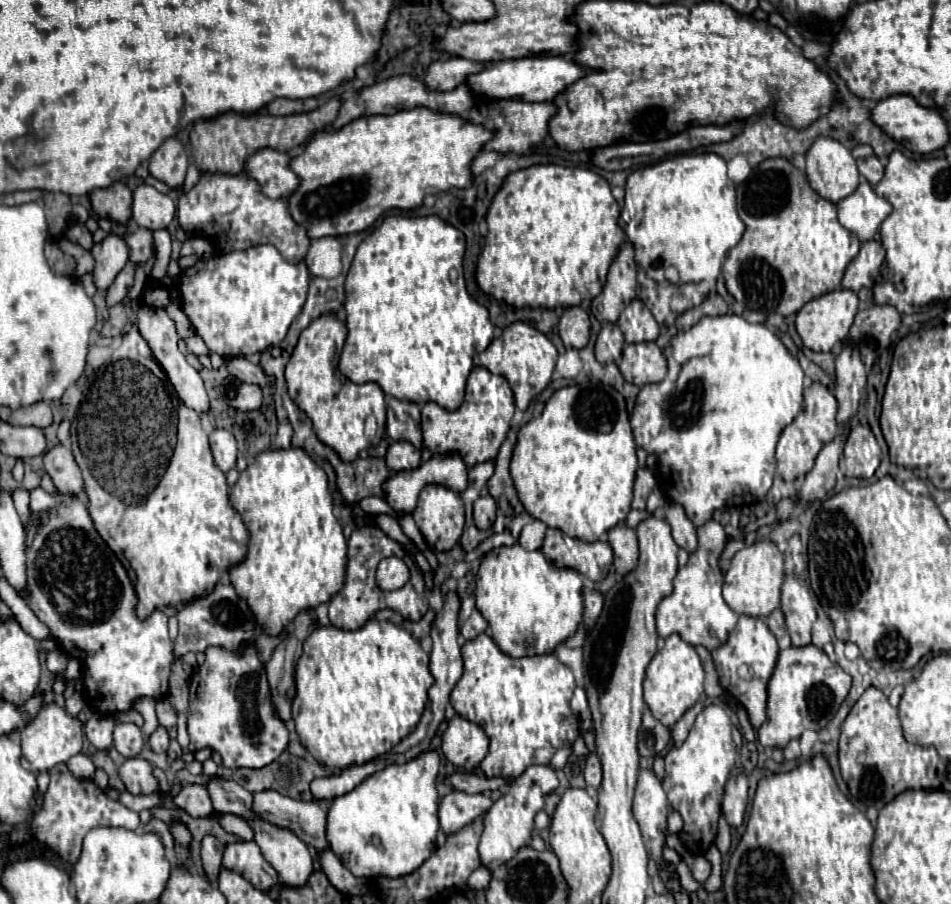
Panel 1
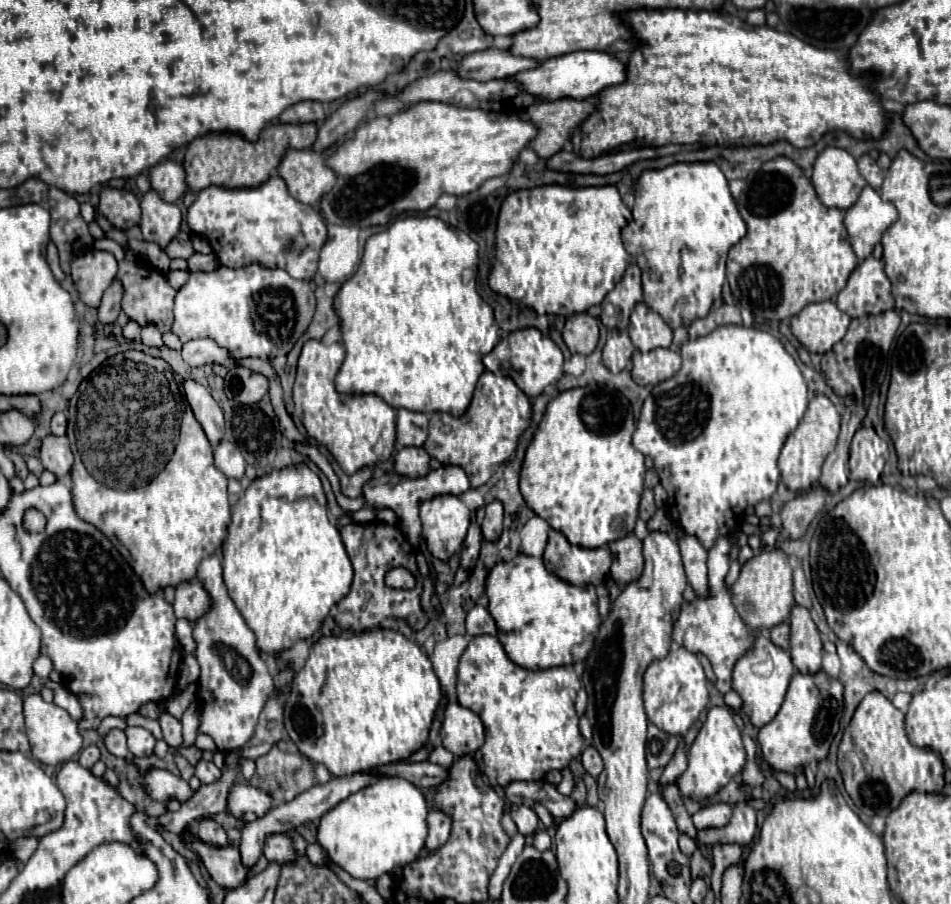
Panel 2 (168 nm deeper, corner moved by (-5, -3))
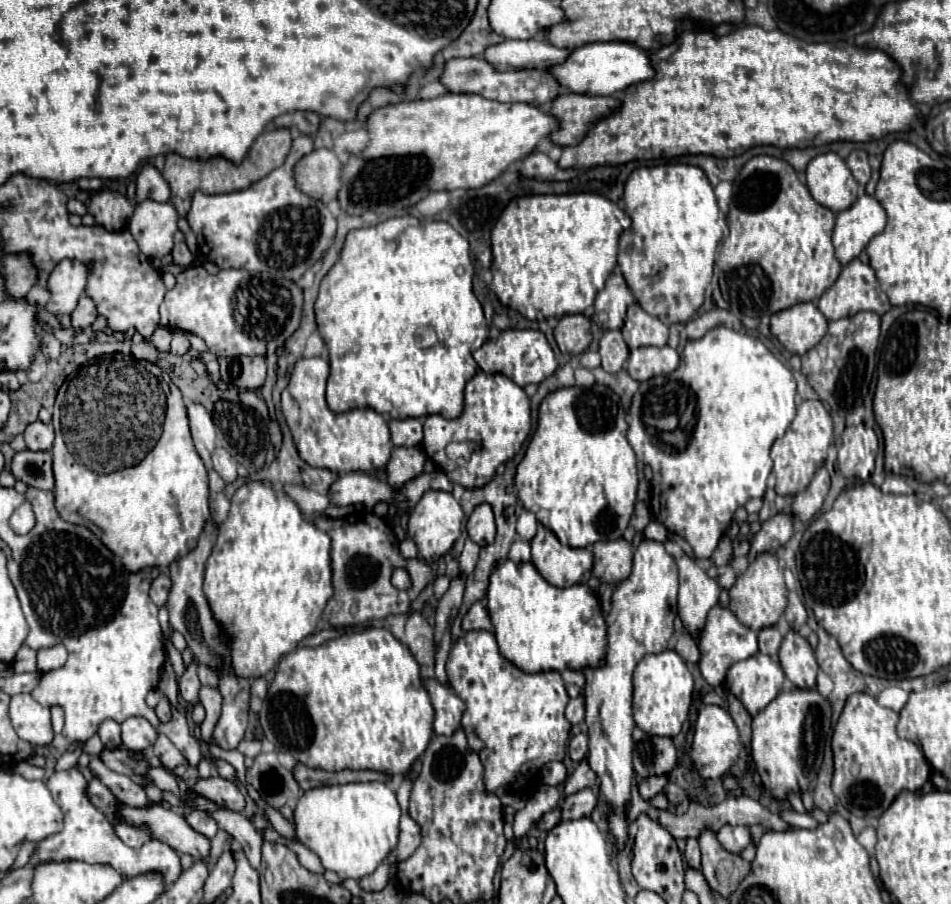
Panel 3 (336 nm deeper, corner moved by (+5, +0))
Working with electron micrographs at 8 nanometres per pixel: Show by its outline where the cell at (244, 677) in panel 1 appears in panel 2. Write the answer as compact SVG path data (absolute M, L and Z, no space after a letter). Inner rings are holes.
M206 557L198 567L196 579L204 585L208 595L212 595L212 607L192 625L196 659L202 669L198 681L198 705L202 711L200 731L210 735L222 753L230 753L240 749L254 735L258 715L264 703L270 699L274 683L256 649L256 637L252 629L246 625L234 601L228 597L222 581L220 557Z

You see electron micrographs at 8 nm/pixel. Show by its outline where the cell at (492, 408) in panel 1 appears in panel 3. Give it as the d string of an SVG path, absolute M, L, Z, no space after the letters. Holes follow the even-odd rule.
M482 370L466 384L466 400L464 412L456 420L442 420L442 416L432 414L424 420L424 440L422 450L428 458L436 462L446 476L462 484L464 488L480 488L494 478L494 472L500 464L510 460L522 446L530 432L530 400L520 386L516 386L504 374L486 374ZM448 442L468 442L470 458L448 458L446 444Z

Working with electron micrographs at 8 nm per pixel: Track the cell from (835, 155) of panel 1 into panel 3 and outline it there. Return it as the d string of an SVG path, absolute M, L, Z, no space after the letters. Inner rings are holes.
M836 152L818 154L808 162L806 186L812 198L832 212L850 208L858 196L858 182Z

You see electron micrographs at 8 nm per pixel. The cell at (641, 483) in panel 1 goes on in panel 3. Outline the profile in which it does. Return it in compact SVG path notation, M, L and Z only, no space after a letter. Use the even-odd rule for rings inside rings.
M638 500L636 502L636 506L634 506L634 514L632 514L632 520L630 520L630 524L636 528L636 530L644 530L644 526L650 522L650 508L648 508L648 504L646 502L642 502L642 500Z

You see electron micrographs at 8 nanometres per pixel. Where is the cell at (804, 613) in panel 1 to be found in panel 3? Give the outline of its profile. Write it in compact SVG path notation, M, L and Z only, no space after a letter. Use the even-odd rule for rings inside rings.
M788 630L780 646L780 666L786 678L798 688L814 688L816 686L816 658L814 650L806 638L802 638L796 630Z

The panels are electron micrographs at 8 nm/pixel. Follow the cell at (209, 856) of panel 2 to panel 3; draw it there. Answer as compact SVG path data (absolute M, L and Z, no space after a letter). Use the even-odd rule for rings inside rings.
M122 804L122 822L126 824L146 824L152 830L152 838L162 840L170 848L182 854L190 854L198 860L208 860L210 840L188 826L188 822L172 810L152 804L146 810L130 808Z

